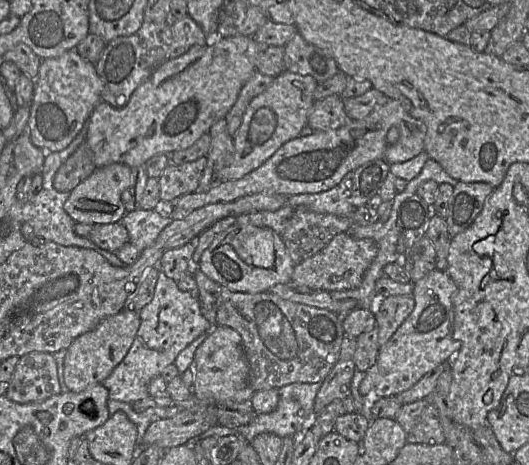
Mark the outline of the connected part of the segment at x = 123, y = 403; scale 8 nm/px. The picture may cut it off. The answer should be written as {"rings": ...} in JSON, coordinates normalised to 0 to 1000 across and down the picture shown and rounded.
{"rings":[[[306,583],[301,585],[287,645],[263,671],[265,701],[253,725],[250,742],[233,774],[214,794],[210,804],[191,824],[204,839],[204,884],[208,892],[221,884],[233,884],[259,918],[259,959],[267,957],[268,944],[284,912],[295,903],[289,877],[280,877],[259,888],[250,877],[251,867],[282,854],[280,828],[287,813],[299,811],[304,798],[329,781],[336,761],[361,735],[386,716],[395,716],[405,703],[378,669],[378,645],[365,639],[357,628],[338,624],[333,606],[316,596]]]}

